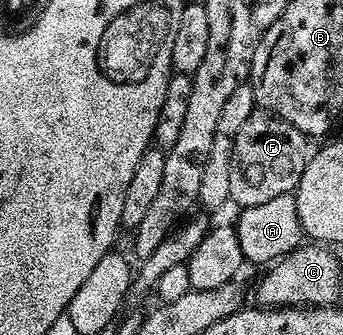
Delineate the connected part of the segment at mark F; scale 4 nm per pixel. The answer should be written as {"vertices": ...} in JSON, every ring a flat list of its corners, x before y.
{"vertices":[[253,110,250,118,238,130,232,147,230,200,240,208,270,202,278,194,295,193,296,183,302,178,310,155,309,137,304,136,290,122,263,110]]}

